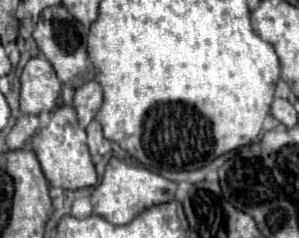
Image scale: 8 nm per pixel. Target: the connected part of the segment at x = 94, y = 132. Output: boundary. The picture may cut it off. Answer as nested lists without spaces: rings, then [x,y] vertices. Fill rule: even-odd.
[[[92,121],[86,127],[86,133],[88,133],[88,147],[90,147],[90,153],[94,159],[112,151],[112,143],[102,135],[102,127],[98,121]]]

